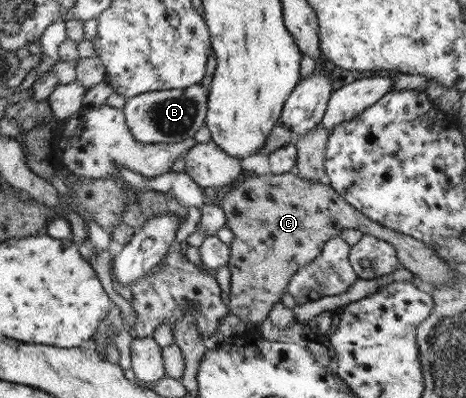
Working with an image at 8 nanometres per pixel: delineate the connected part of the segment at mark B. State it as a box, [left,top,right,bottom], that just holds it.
[121,83,207,144]

